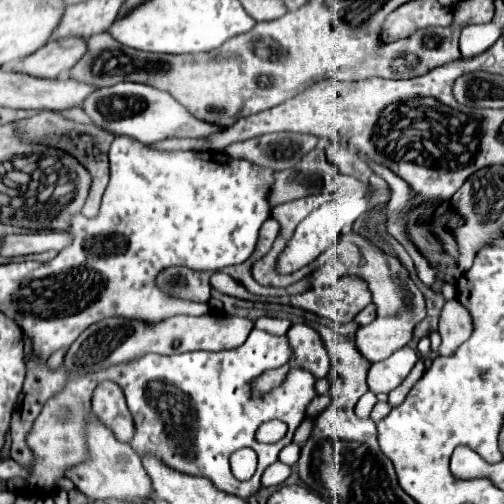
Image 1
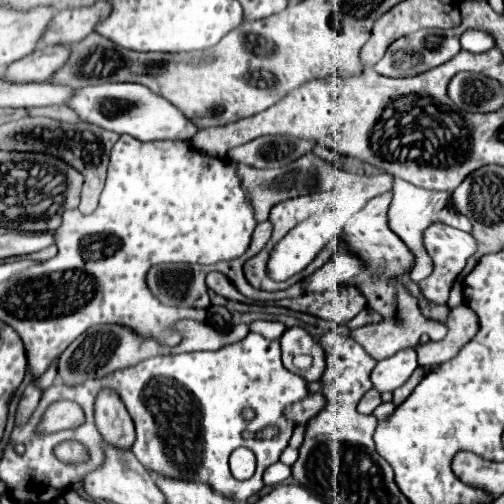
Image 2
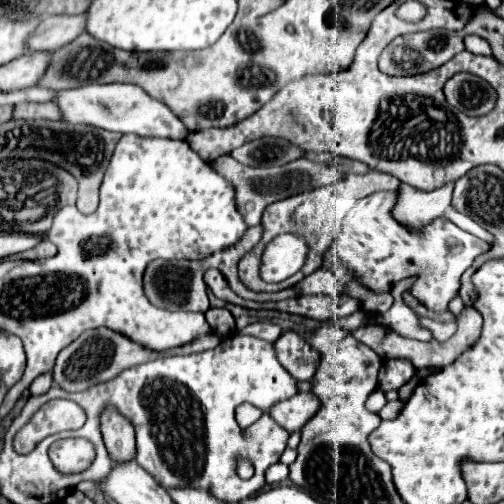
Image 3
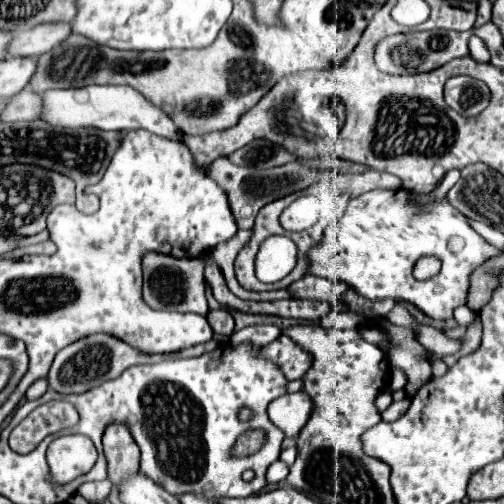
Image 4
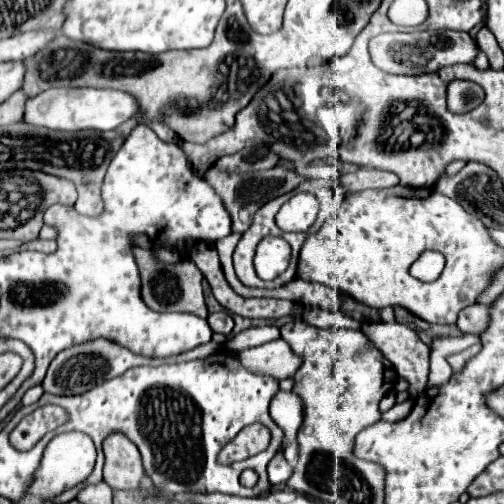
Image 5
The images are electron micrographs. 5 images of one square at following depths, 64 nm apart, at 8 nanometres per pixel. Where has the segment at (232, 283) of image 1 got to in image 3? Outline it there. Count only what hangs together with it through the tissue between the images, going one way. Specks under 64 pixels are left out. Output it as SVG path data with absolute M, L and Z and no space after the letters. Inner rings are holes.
M208 270L208 272L204 274L204 282L206 282L206 284L208 284L208 288L214 292L214 296L216 296L216 298L220 298L220 300L224 300L224 302L240 304L240 306L252 306L250 302L242 300L236 292L232 292L232 290L230 290L230 286L228 286L226 278L224 278L218 270Z

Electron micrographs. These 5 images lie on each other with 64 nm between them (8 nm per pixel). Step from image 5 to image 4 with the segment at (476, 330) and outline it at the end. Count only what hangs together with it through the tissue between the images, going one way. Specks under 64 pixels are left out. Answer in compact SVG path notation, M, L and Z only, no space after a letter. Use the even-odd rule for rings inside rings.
M458 306L458 308L454 310L454 318L456 318L456 322L458 322L460 326L468 326L468 324L474 320L474 316L476 316L476 312L472 312L468 306Z

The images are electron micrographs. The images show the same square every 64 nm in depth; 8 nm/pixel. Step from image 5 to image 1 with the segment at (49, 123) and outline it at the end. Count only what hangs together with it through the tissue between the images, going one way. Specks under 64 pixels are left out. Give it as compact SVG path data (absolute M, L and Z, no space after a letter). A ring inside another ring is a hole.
M120 82L116 86L98 88L84 100L82 108L100 128L130 136L142 144L152 144L164 138L184 138L184 136L208 138L224 130L222 126L196 120L196 116L192 116L178 100L174 100L172 94L138 82Z

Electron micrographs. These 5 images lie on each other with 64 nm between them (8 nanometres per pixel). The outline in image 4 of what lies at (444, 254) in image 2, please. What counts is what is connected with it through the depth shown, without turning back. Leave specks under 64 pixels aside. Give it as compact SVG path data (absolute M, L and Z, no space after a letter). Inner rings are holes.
M376 188L350 200L340 222L328 226L324 242L308 252L308 272L354 286L358 294L370 300L406 300L430 318L448 320L452 310L466 300L470 272L486 258L496 256L498 250L478 236L448 200L434 202L426 212L418 212L408 204L408 196L410 192L404 188ZM424 256L436 256L442 266L434 278L416 280L412 272Z

